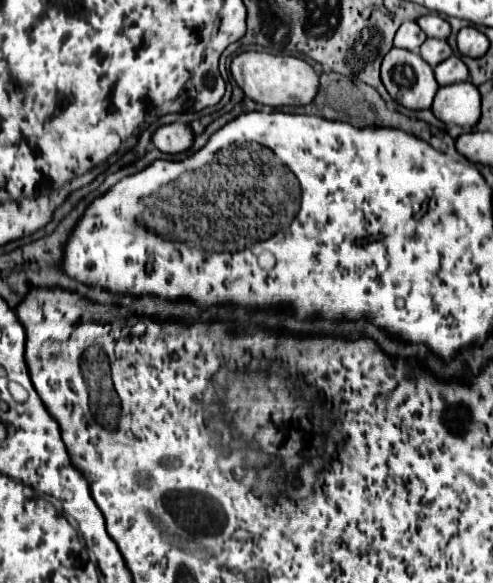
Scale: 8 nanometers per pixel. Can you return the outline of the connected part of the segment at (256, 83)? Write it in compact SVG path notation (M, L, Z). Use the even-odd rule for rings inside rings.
M244 51L232 59L230 73L238 87L256 103L262 105L306 105L314 99L318 89L318 73L298 57L290 55L274 55L266 51Z

